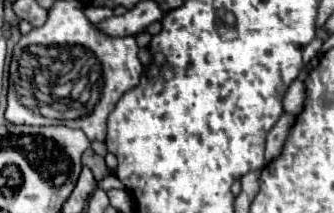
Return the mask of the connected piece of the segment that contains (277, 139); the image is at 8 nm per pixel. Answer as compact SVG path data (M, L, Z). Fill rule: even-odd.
M281 115L277 125L273 125L273 129L267 133L267 141L265 141L265 161L271 163L281 151L283 151L283 145L285 145L285 137L287 137L287 131L289 127L293 125L295 121L295 115Z

